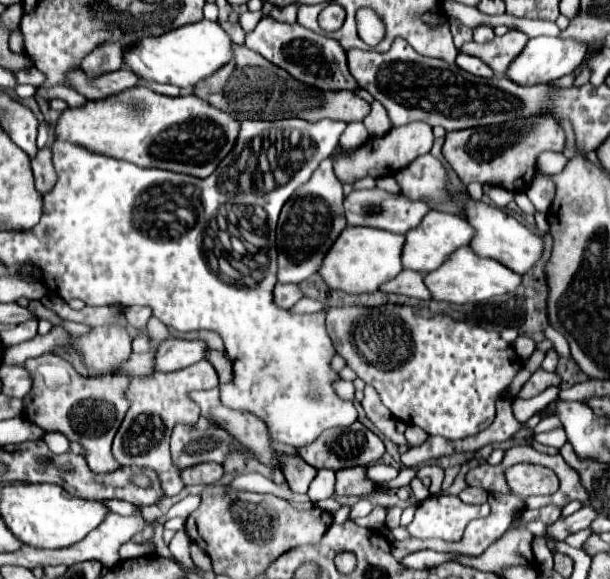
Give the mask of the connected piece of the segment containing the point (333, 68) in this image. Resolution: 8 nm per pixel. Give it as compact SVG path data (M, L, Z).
M263 17L257 23L257 27L247 35L245 45L261 53L267 61L285 69L293 79L309 87L317 87L321 91L343 91L343 89L355 91L357 89L357 81L347 69L347 57L341 45L337 45L337 41L331 41L329 37L317 35L301 27L299 23L289 25L289 23L275 21L273 17Z

